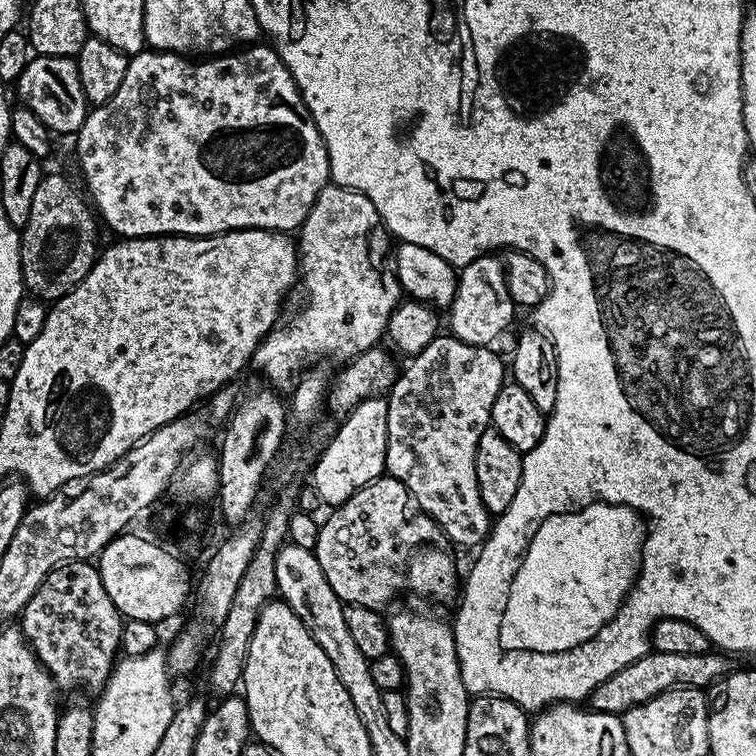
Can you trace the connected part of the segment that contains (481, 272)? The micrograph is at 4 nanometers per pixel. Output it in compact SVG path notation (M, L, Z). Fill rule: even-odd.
M476 254L464 269L459 269L456 282L456 294L452 299L452 307L447 309L448 316L447 331L457 336L467 344L483 344L485 346L495 345L495 340L507 330L512 324L512 315L518 312L518 306L510 298L508 289L508 275L504 273L504 266L501 257L496 254Z

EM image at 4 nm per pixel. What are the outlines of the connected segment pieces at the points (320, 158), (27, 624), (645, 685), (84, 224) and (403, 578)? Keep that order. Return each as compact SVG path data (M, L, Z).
M264 42L196 62L200 64L191 64L188 60L191 59L187 55L178 52L155 50L145 50L131 57L126 66L126 78L122 78L122 86L118 86L114 98L110 98L110 102L105 104L95 105L84 119L79 132L75 133L76 156L80 159L80 172L84 175L83 187L86 192L88 187L87 195L99 219L103 223L105 220L120 238L218 236L221 232L236 232L240 228L269 228L271 232L287 233L299 229L306 214L310 214L310 206L314 206L316 195L329 183L330 173L324 139L304 104L290 70L275 48Z
M67 560L56 566L26 602L18 627L61 689L84 687L96 694L110 678L114 657L121 651L124 620L102 586L99 567L87 560Z
M716 650L704 652L702 655L649 651L637 657L634 663L616 671L606 682L600 683L588 697L588 704L593 711L620 716L670 688L691 687L704 690L708 685L715 685L735 669L736 664L731 660L733 659L729 655Z
M56 172L49 176L48 173L41 175L38 191L34 193L34 203L30 205L30 218L20 232L20 264L24 287L31 295L45 302L55 302L70 294L74 286L86 278L98 255L98 220L89 201L77 188Z
M387 474L379 476L353 494L346 503L335 505L329 512L332 513L328 521L320 524L314 551L318 566L322 566L322 574L326 574L326 582L330 582L330 590L334 590L334 594L338 594L345 604L361 604L380 610L383 609L384 600L404 591L425 596L436 604L457 599L458 580L456 584L456 564L452 561L450 541L440 526L413 500L402 482Z

